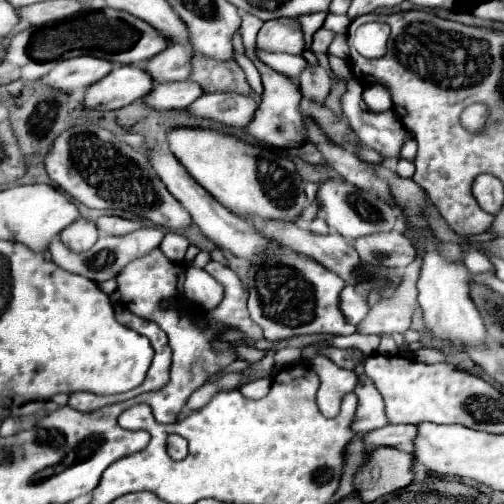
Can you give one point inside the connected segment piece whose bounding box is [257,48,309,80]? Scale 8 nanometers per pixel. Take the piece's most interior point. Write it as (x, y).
(285, 63)

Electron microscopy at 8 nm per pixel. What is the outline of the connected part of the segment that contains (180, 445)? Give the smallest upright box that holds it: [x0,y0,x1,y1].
[167,436,185,460]

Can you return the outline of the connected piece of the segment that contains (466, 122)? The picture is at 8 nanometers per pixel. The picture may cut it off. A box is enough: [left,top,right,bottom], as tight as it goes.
[461,104,489,132]

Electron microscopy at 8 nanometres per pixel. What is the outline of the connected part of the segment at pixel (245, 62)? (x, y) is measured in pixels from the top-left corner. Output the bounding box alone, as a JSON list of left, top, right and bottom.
[232,30,263,96]

